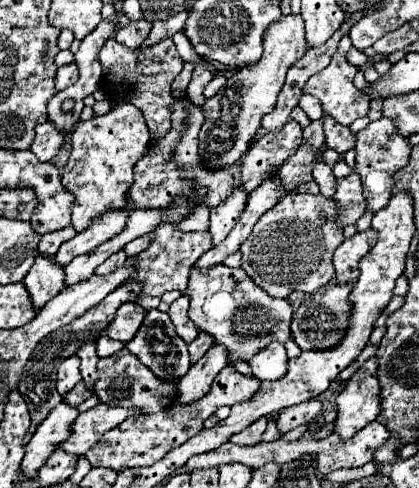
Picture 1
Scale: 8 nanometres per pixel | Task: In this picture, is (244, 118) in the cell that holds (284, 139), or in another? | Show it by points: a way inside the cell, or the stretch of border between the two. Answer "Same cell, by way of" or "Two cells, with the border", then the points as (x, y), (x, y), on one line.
Two cells, with the border (240, 161), (241, 158), (243, 158), (243, 156), (249, 151), (250, 145), (253, 142), (255, 142), (255, 139)

